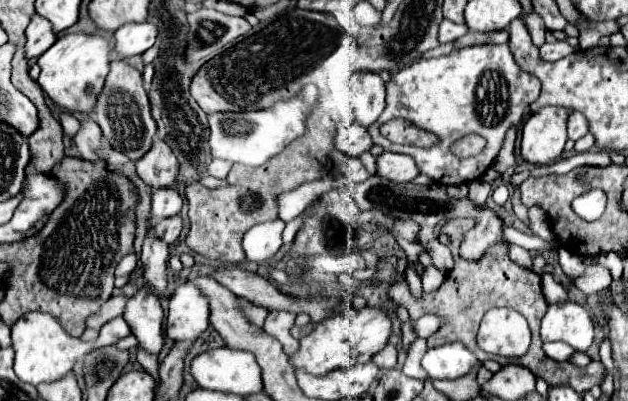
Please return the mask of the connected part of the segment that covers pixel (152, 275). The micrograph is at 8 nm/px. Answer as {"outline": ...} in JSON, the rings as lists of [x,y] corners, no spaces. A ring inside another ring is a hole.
{"outline":[[[153,222],[147,226],[147,236],[143,242],[141,264],[145,266],[145,280],[147,284],[163,294],[167,288],[167,260],[169,260],[169,246],[159,236],[151,234]]]}

